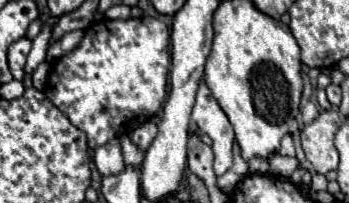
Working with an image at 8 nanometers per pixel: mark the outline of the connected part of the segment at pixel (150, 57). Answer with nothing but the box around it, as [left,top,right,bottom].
[45,17,169,149]

